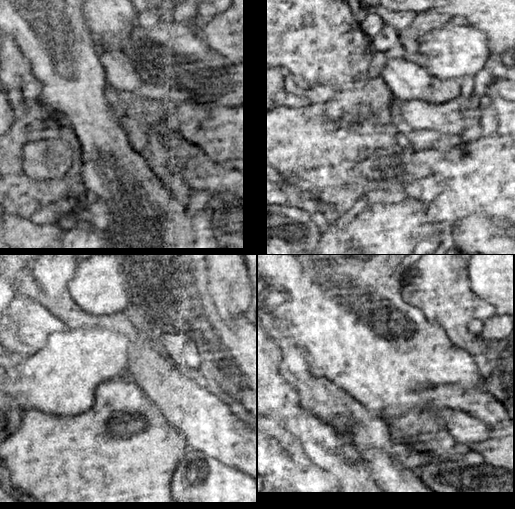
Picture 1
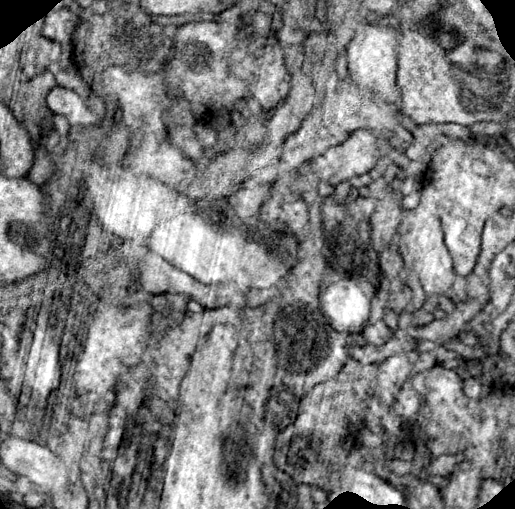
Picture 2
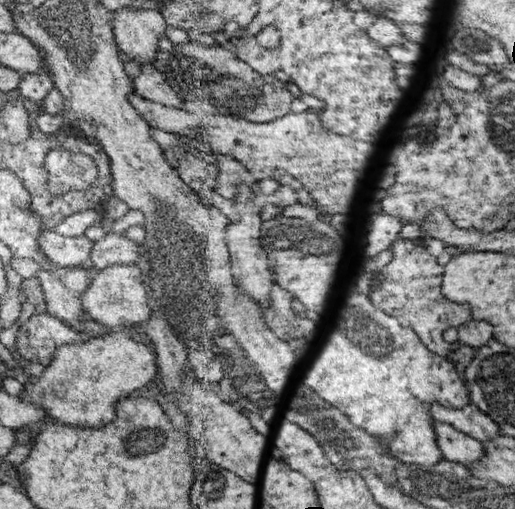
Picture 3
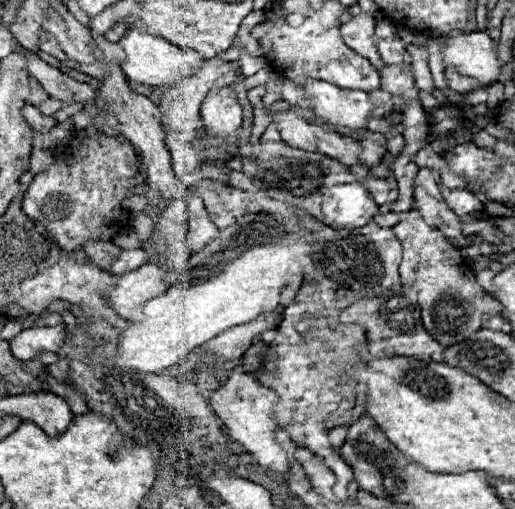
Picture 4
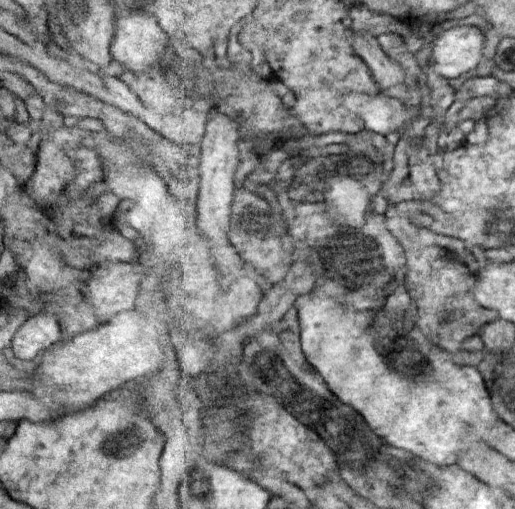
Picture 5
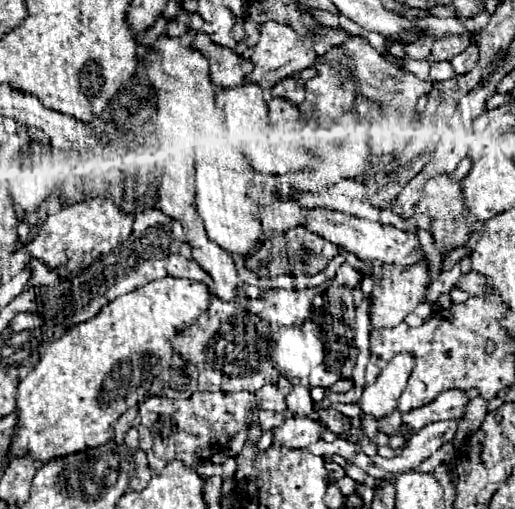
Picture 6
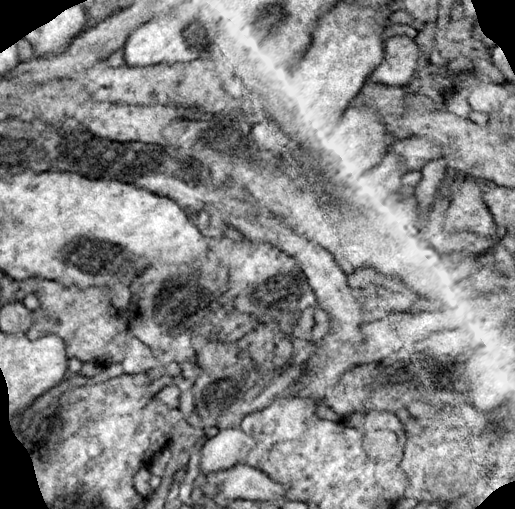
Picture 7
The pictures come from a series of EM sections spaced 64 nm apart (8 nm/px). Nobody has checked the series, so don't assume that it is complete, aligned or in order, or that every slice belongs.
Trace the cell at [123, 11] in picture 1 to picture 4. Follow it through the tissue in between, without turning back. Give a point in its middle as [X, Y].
[152, 63]

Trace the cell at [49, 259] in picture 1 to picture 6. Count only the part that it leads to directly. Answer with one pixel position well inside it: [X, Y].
[226, 70]

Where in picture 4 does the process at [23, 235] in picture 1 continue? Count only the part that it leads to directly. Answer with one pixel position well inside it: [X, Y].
[102, 253]

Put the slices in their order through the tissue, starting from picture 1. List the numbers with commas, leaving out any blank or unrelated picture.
1, 3, 7, 5, 6, 2, 4

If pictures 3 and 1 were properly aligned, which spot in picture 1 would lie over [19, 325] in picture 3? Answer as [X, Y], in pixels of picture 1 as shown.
[9, 315]

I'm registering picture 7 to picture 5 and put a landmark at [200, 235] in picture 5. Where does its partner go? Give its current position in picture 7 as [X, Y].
[323, 247]

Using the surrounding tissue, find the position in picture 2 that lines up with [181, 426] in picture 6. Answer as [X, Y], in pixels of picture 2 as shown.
[313, 438]

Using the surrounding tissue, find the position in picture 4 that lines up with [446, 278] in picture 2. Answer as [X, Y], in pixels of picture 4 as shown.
[373, 104]

